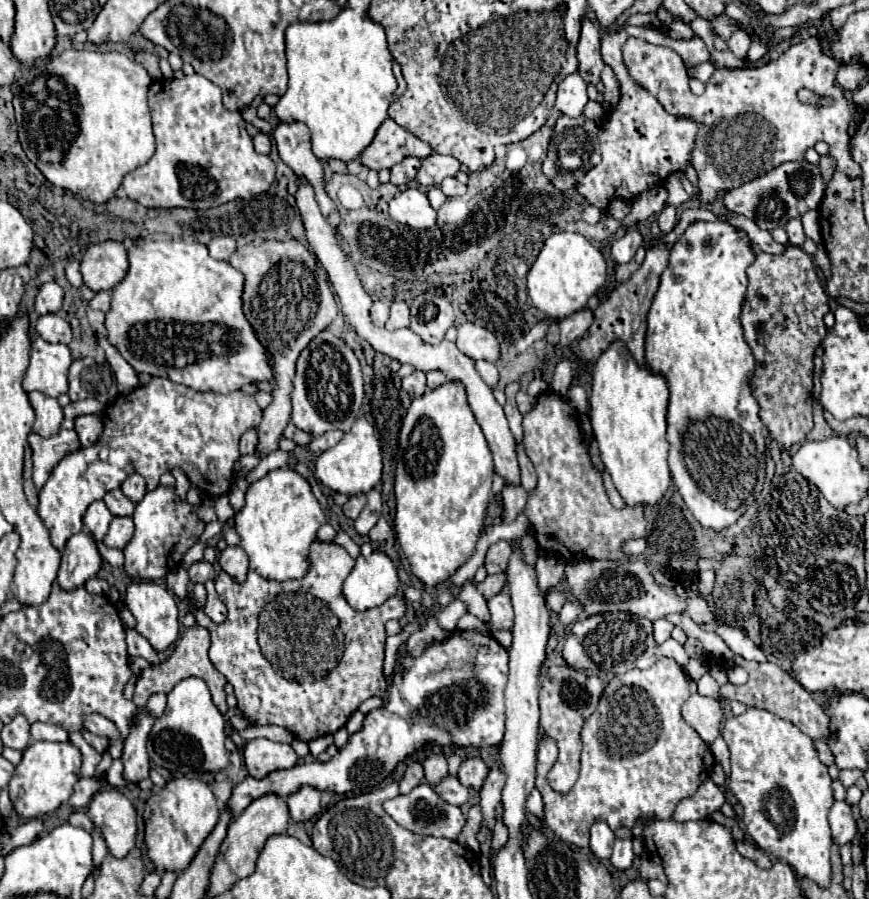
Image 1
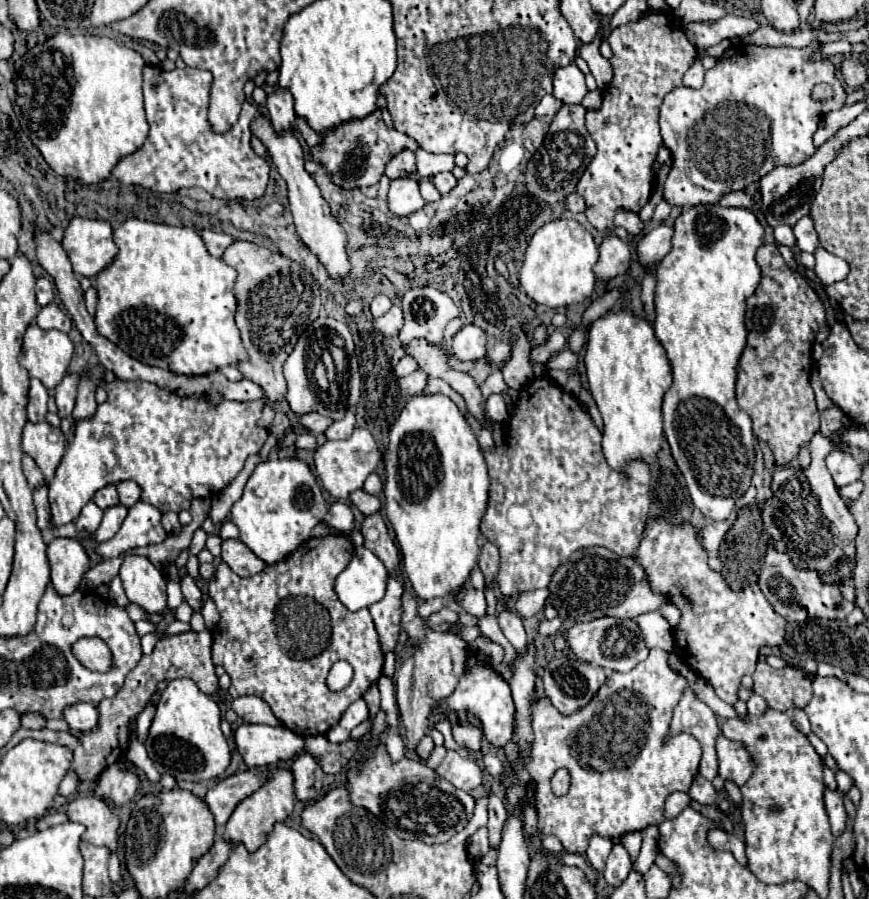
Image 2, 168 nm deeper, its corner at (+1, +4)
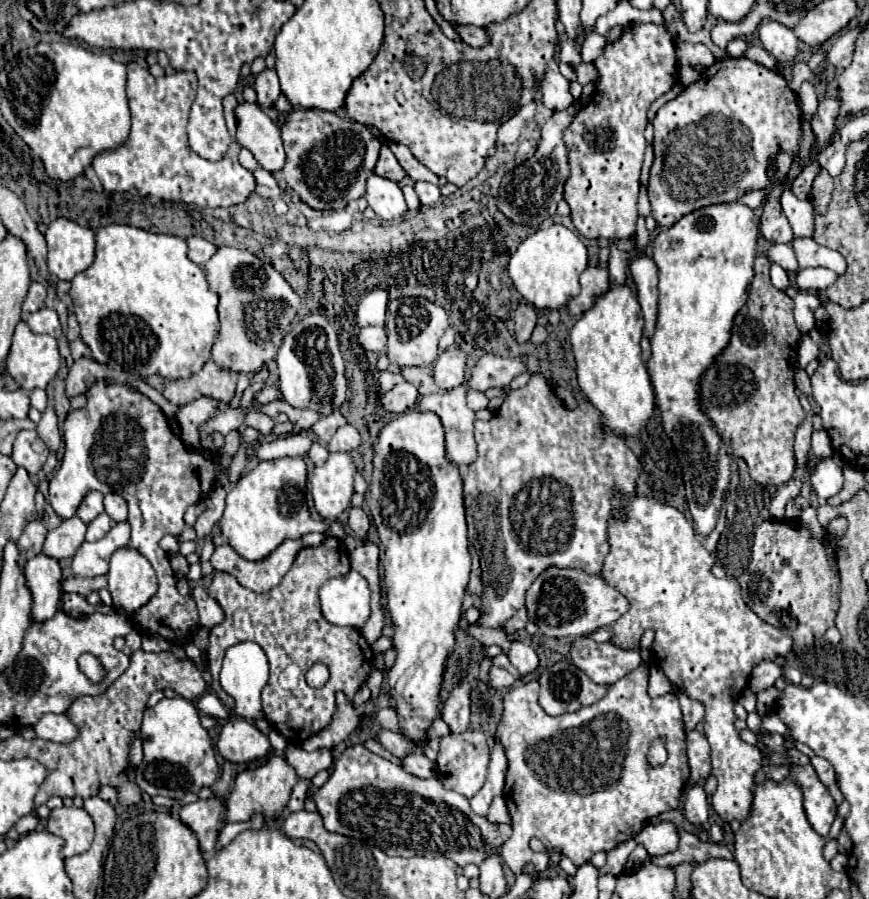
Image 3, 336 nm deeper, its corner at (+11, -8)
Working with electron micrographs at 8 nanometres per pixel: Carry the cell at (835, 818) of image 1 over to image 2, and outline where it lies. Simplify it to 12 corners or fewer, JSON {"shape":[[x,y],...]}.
{"shape":[[824,790],[824,804],[832,834],[840,836],[846,828],[844,794]]}

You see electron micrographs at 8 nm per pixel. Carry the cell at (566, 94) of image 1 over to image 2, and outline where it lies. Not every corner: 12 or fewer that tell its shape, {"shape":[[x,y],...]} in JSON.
{"shape":[[576,64],[554,72],[554,98],[580,104],[588,88]]}

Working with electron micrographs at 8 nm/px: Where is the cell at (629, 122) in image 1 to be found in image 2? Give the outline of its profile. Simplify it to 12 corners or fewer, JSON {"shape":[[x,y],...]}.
{"shape":[[648,12],[610,34],[614,68],[586,112],[586,218],[612,228],[654,188],[658,108],[696,58]]}

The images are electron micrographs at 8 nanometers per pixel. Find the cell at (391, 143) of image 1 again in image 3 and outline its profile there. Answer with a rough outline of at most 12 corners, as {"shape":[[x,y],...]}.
{"shape":[[344,114],[280,120],[274,174],[316,210],[366,194],[382,148]]}

